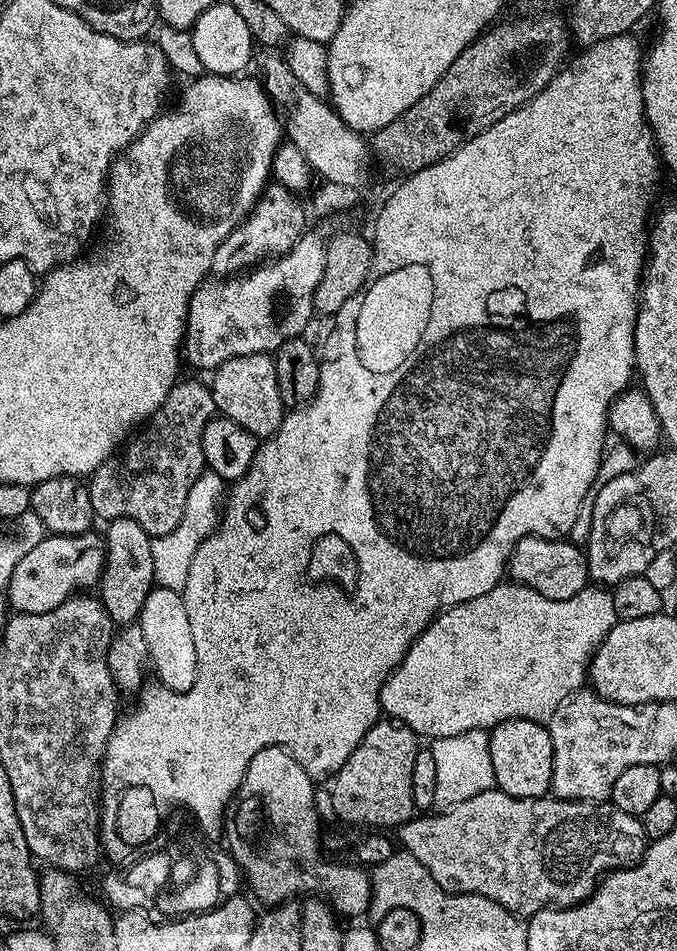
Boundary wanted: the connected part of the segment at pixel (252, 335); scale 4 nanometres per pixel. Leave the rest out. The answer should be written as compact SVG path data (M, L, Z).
M312 230L305 231L300 239L286 255L269 259L243 274L224 278L221 284L205 282L200 289L190 298L188 307L188 319L182 345L182 356L196 368L208 368L215 370L235 356L246 354L262 354L267 352L274 354L287 340L294 340L305 335L304 327L314 317L312 299L318 282L322 282L322 274L326 266L326 254L328 246L325 237L320 237Z

